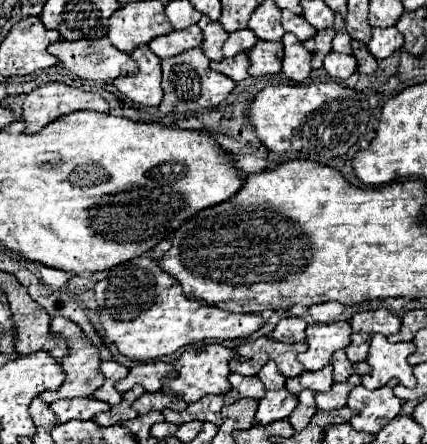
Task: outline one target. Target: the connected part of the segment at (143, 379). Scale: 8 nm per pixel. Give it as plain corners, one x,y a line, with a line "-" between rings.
147,362
147,364
137,364
129,370
127,378
117,382
119,392
131,390
135,384
141,384
147,392
157,392
161,388
161,380
165,376
177,376
173,364
167,362

